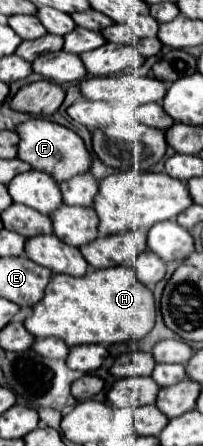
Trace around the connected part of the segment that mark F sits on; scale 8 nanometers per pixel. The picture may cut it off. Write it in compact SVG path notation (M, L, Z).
M30 118L24 124L16 126L16 132L20 136L20 144L18 144L20 160L28 162L34 170L50 174L56 182L70 180L72 176L88 172L92 166L92 154L88 152L84 140L66 126L60 126L44 118Z

